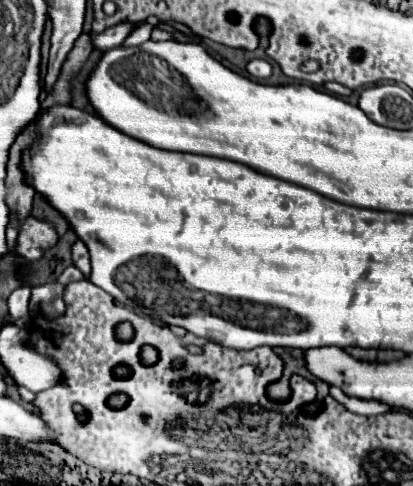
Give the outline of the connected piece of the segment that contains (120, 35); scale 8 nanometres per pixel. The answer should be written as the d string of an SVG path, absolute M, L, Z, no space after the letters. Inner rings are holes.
M118 24L118 26L112 26L100 34L90 34L90 42L96 50L100 52L106 52L106 50L112 50L116 46L120 46L124 42L124 38L132 32L132 24Z

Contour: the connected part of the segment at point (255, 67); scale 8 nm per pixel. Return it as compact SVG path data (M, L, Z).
M250 60L246 64L246 70L250 76L256 76L256 78L268 78L272 74L272 66L266 60Z

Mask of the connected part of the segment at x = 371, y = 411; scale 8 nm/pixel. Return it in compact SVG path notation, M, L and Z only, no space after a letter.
M342 398L342 404L350 410L350 412L356 412L356 414L364 414L364 416L376 416L376 414L382 414L382 412L388 412L390 408L388 406L382 406L378 404L376 400L358 400L358 398Z

